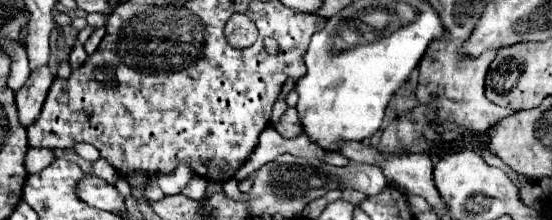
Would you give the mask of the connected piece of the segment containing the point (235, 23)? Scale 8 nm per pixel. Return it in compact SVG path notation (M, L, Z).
M231 16L225 26L225 38L235 48L247 48L257 40L257 26L247 16Z

